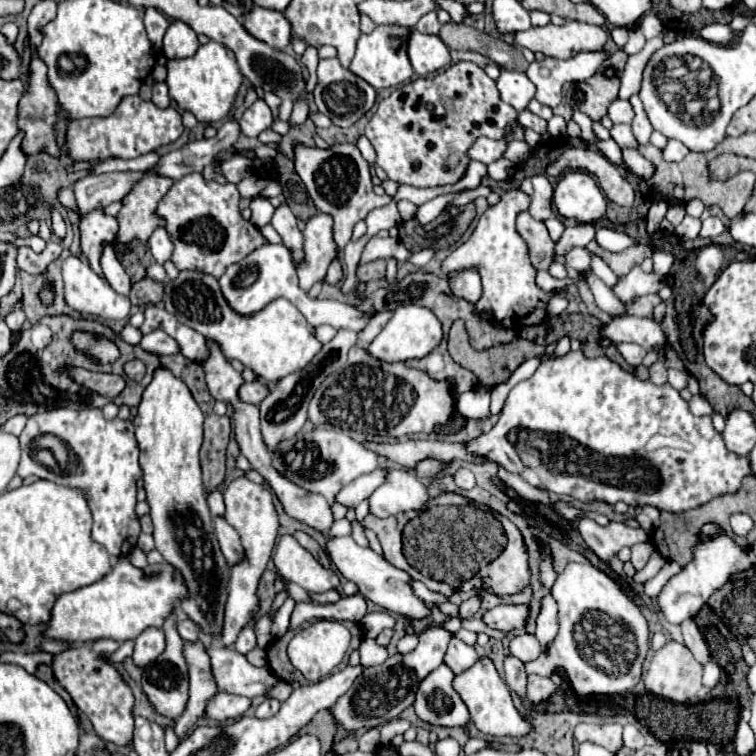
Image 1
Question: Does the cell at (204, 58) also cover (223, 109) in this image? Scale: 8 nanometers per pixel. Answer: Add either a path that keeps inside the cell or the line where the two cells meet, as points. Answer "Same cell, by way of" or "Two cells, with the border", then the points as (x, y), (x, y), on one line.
Same cell, by way of (196, 84)

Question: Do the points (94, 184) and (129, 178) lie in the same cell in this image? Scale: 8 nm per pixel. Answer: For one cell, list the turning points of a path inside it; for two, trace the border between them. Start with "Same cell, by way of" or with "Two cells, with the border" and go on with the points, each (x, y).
Same cell, by way of (119, 187)

